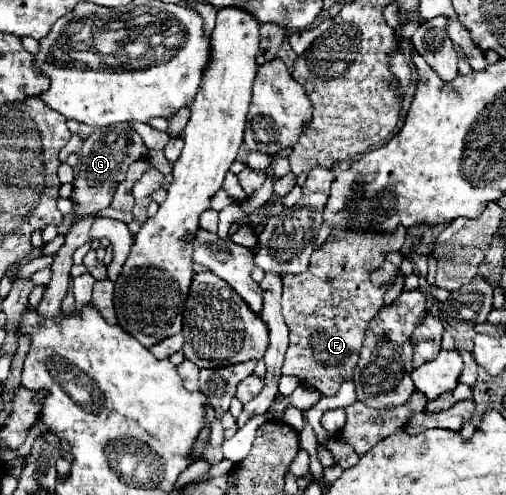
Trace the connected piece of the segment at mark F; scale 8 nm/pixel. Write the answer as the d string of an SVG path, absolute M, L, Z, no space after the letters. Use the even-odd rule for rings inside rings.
M339 225L325 243L313 251L311 265L305 273L287 273L283 277L281 305L291 339L283 375L295 375L323 395L337 395L341 383L353 379L365 329L383 305L385 293L395 285L385 283L375 287L369 281L369 273L383 263L385 253L401 251L403 243L405 227L401 225L397 225L393 233Z

